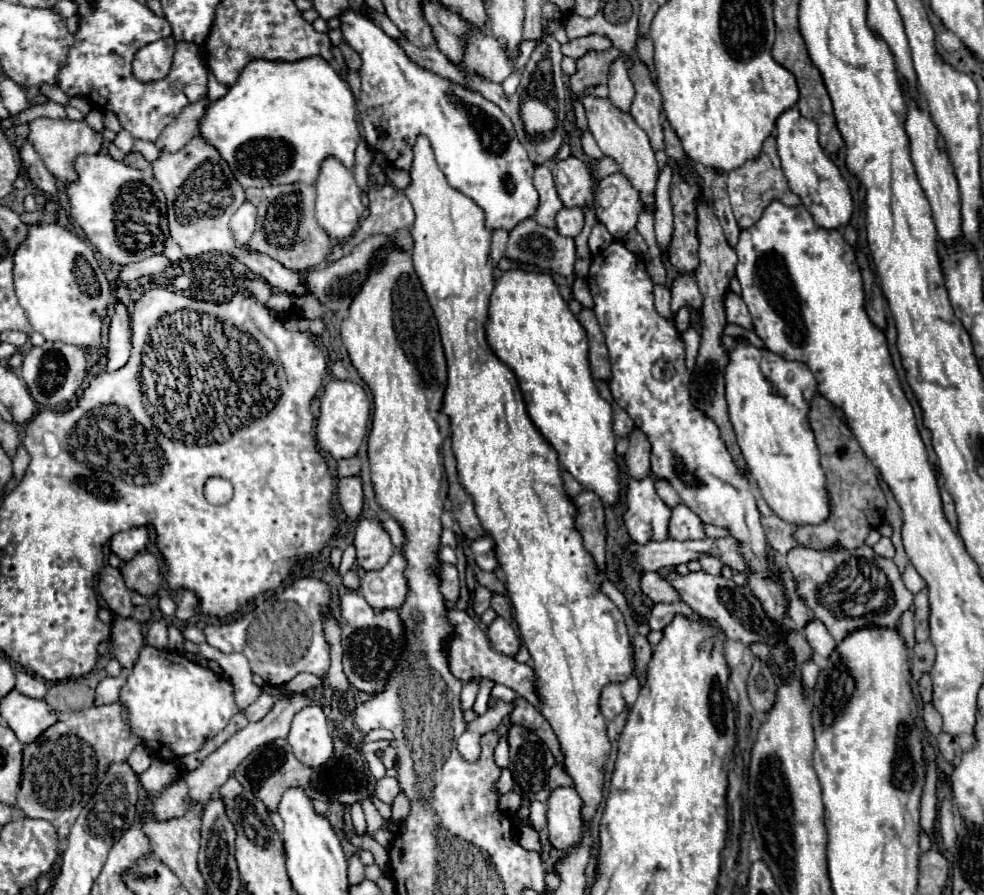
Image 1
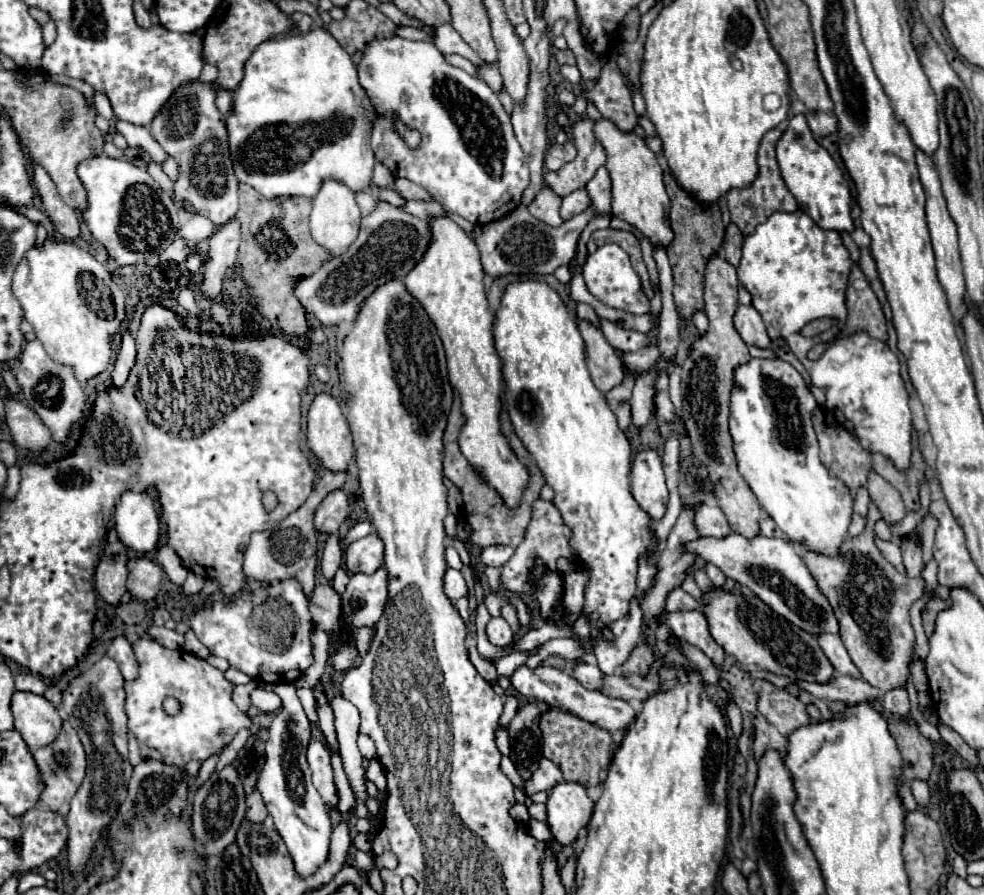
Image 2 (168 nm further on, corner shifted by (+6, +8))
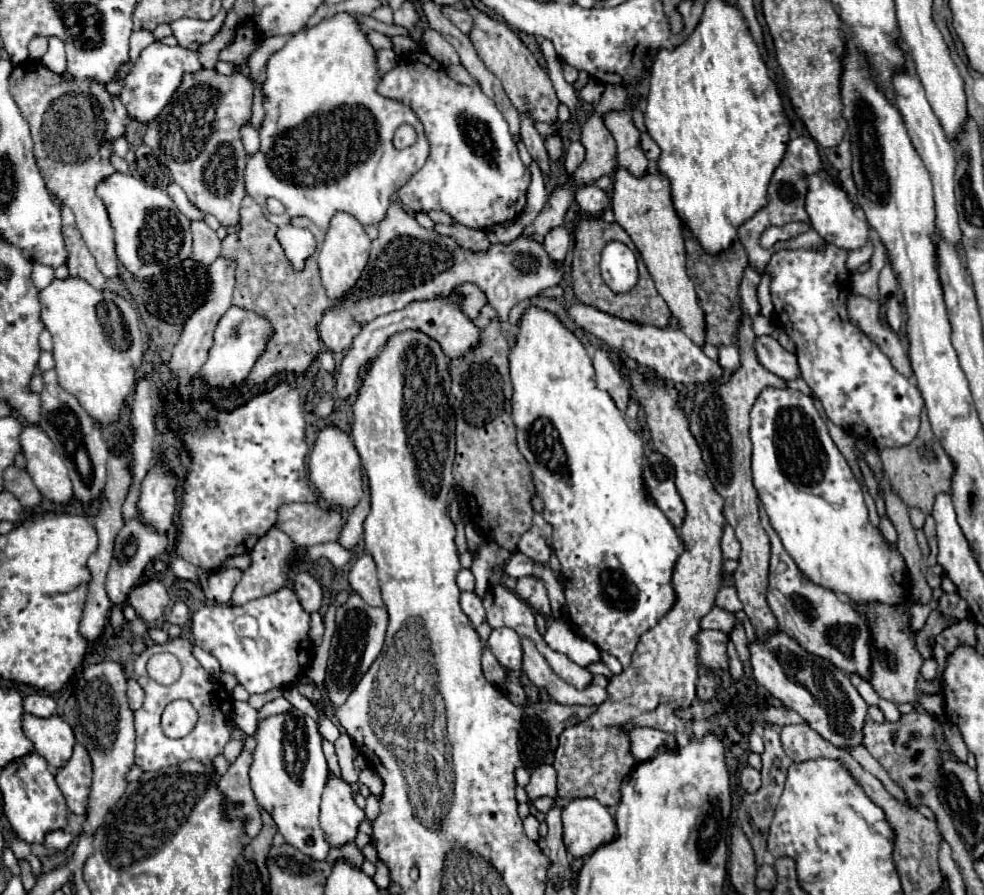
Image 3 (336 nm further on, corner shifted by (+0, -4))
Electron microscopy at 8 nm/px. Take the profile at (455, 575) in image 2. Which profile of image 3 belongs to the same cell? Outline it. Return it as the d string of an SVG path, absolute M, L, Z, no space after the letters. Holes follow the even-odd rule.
M463 592L461 594L461 608L469 616L473 626L479 626L479 624L483 624L487 620L485 618L485 608L481 604L481 598L475 596L473 592Z

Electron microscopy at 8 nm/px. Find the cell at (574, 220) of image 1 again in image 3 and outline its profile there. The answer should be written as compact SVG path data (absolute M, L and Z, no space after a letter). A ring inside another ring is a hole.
M595 184L581 186L575 194L575 200L579 204L579 210L587 216L601 216L601 212L609 206L609 194Z

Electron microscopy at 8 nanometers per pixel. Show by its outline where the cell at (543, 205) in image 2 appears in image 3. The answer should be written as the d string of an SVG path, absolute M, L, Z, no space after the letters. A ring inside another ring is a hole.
M561 226L559 228L553 228L553 232L549 232L549 236L545 236L543 248L545 248L545 252L549 254L549 258L557 266L563 264L565 254L567 254L567 248L569 248L569 242L571 242L571 238L569 238L567 230L561 228Z

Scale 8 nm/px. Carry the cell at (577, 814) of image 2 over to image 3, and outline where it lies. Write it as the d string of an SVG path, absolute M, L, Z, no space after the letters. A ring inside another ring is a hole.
M575 798L563 808L565 846L575 858L591 856L617 836L613 814L593 798Z

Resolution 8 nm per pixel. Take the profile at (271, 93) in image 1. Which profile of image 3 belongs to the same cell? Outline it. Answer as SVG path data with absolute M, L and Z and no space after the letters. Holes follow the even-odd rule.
M337 12L335 16L323 18L311 28L303 26L287 40L287 44L279 52L269 58L265 76L265 120L259 130L261 148L247 160L245 186L247 194L257 200L265 216L279 226L277 240L281 242L291 268L303 270L305 260L315 252L313 236L307 236L309 230L291 226L289 220L293 216L307 216L323 232L327 232L331 218L337 212L347 212L355 216L363 226L379 224L385 218L387 208L391 206L393 194L427 160L429 142L423 132L423 124L409 106L385 98L377 92L377 84L381 80L377 70L377 50L369 44L365 30L355 14ZM405 122L417 130L417 142L405 150L397 150L393 146L393 134ZM269 196L283 202L285 212L281 216L267 212L265 198Z

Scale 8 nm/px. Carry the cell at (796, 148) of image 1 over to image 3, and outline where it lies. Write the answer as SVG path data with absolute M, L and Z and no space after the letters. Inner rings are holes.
M809 176L809 196L805 202L807 214L811 218L811 226L819 232L819 236L825 238L825 242L835 244L847 252L851 250L859 250L867 244L867 224L863 220L859 220L853 212L853 204L847 196L847 192L839 186L835 186L833 182L829 182L823 176Z

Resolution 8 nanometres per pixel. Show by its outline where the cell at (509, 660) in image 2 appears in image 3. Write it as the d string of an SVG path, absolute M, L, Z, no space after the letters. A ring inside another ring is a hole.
M555 620L555 622L547 628L545 638L547 638L547 644L549 644L553 650L565 654L565 656L567 656L569 660L573 660L577 666L587 668L587 666L593 664L593 662L601 662L599 650L597 650L593 644L589 644L587 640L579 638L565 620Z

